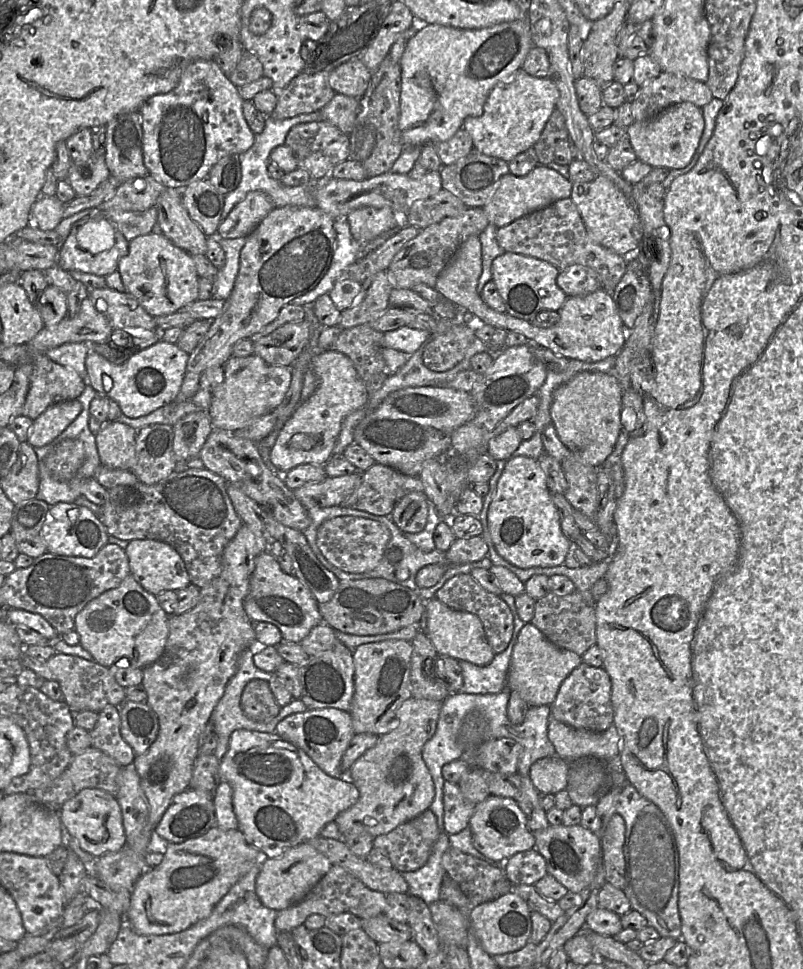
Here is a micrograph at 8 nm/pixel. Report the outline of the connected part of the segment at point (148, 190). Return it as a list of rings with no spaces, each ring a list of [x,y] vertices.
[[[150,175],[137,177],[122,183],[113,196],[100,207],[100,212],[124,210],[141,212],[155,207],[157,200],[166,190]]]

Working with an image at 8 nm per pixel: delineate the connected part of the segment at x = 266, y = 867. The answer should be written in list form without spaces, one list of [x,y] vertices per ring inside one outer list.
[[[310,842],[286,850],[276,858],[268,858],[262,865],[256,879],[256,894],[261,903],[276,911],[284,910],[299,903],[311,889],[328,873],[330,860]]]

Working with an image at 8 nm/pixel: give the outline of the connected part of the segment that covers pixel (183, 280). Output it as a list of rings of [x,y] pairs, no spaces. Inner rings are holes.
[[[150,233],[129,241],[128,253],[118,262],[117,271],[128,294],[134,296],[145,311],[153,317],[173,314],[198,300],[199,277],[192,255],[175,246],[163,234]]]

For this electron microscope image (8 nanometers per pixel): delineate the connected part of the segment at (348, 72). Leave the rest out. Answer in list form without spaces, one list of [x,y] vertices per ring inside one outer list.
[[[352,59],[330,73],[329,83],[335,93],[360,98],[366,91],[372,73],[361,59]]]

